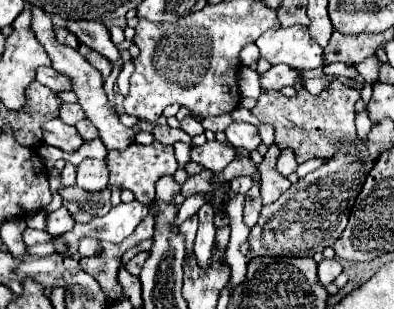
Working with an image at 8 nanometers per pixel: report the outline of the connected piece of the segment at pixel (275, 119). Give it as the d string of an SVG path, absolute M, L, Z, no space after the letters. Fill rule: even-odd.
M334 80L326 90L318 96L312 96L306 90L298 90L292 98L282 96L280 92L266 92L262 90L252 114L266 124L272 124L276 130L276 144L278 148L292 148L296 154L296 162L302 164L312 158L328 158L330 152L336 148L336 140L354 140L354 104L360 98L358 88L350 88L350 84L342 80Z

